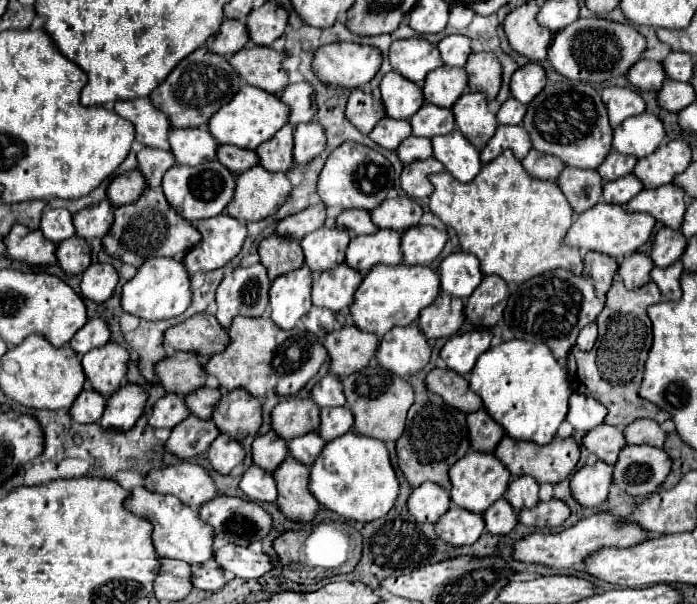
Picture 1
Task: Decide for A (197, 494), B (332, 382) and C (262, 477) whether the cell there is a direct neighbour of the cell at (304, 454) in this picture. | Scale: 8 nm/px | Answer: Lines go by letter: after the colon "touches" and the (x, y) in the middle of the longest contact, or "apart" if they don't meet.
A: apart
B: apart
C: apart

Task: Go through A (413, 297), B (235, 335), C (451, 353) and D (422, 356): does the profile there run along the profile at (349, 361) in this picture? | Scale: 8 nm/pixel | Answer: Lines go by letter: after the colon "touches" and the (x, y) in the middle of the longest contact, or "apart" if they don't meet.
A: touches (366, 331)
B: touches (325, 348)
C: apart
D: touches (375, 349)

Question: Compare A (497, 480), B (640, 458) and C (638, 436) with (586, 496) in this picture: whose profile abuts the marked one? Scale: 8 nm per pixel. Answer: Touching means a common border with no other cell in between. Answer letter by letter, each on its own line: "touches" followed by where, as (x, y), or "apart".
A: apart
B: touches (611, 474)
C: apart

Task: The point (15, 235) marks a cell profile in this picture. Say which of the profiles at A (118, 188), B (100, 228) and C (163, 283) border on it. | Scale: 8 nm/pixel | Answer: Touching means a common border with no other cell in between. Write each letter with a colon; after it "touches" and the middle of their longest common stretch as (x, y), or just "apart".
A: apart
B: apart
C: apart

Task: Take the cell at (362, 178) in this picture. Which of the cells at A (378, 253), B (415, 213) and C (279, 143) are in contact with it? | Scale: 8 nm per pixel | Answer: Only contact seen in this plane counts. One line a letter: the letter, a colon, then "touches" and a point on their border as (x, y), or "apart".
A: apart
B: touches (378, 205)
C: apart

